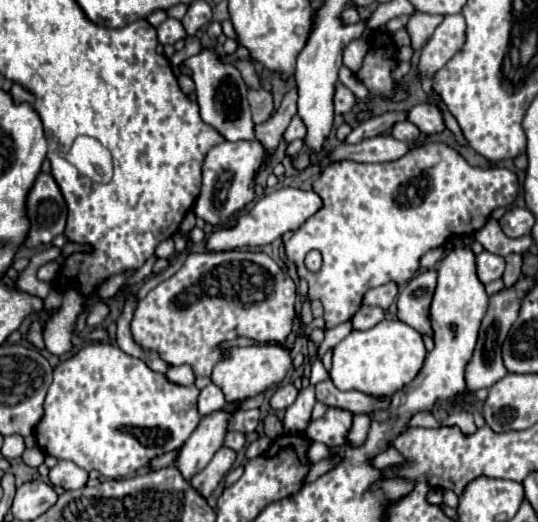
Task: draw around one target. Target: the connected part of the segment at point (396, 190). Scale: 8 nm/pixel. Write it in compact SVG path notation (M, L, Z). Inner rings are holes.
M425 143L411 149L411 153L405 153L399 161L371 165L357 161L335 161L323 169L319 179L313 181L313 191L323 199L323 209L285 241L285 255L297 265L297 277L309 283L309 299L319 299L323 303L327 331L343 321L351 321L361 307L361 299L367 289L389 281L405 285L417 273L423 253L433 247L441 247L455 235L475 235L495 207L507 207L515 201L519 183L517 175L509 169L471 167L449 145ZM311 249L319 249L323 255L323 267L319 273L305 269L303 259Z

